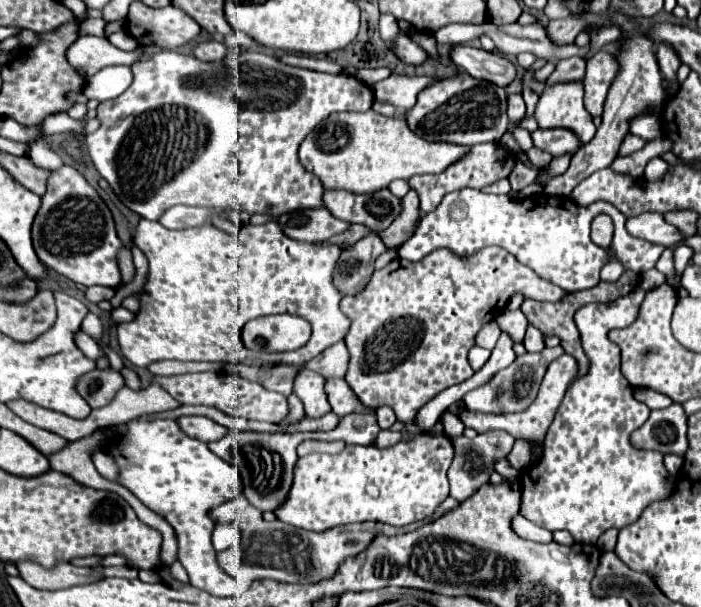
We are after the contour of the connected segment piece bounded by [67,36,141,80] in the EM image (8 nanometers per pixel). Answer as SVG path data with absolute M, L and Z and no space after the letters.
M79 36L69 48L67 48L67 60L69 64L81 74L83 80L91 78L105 66L113 64L133 64L139 60L141 50L125 52L115 48L107 38L99 36Z

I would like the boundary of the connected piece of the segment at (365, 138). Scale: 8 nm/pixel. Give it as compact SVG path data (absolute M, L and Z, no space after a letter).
M367 110L367 112L353 112L353 114L335 112L333 116L323 120L303 140L303 144L299 148L299 158L301 158L301 164L309 172L313 172L327 190L347 190L347 192L355 192L355 194L369 194L369 192L387 188L389 182L393 182L397 178L409 180L411 176L417 176L417 174L439 174L445 168L449 168L449 164L455 164L457 160L467 156L469 150L471 150L469 146L461 146L461 144L429 142L429 140L413 134L405 120L385 118L373 110Z

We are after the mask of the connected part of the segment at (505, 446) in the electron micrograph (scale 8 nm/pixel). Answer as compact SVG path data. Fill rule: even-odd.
M479 434L477 438L473 440L461 440L461 438L451 438L451 444L455 448L455 458L451 462L451 468L449 468L449 484L451 484L451 496L455 500L451 500L451 496L441 504L441 510L437 510L433 514L433 518L427 518L423 522L413 522L413 526L421 528L429 522L435 522L439 520L441 516L445 516L447 512L451 512L453 508L457 508L459 504L457 502L465 502L467 498L471 498L483 484L489 482L491 474L495 472L495 460L499 458L507 458L507 454L511 452L513 448L513 438L511 436L487 436L487 434ZM507 438L507 440L505 440Z

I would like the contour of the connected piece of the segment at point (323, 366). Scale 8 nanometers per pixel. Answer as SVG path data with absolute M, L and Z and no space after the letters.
M337 342L309 362L309 368L319 372L323 378L343 378L349 364L349 350L345 342Z

